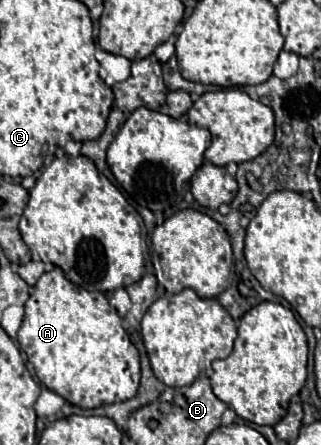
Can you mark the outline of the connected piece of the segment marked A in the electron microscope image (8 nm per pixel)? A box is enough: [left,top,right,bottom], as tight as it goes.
[17,268,141,408]

